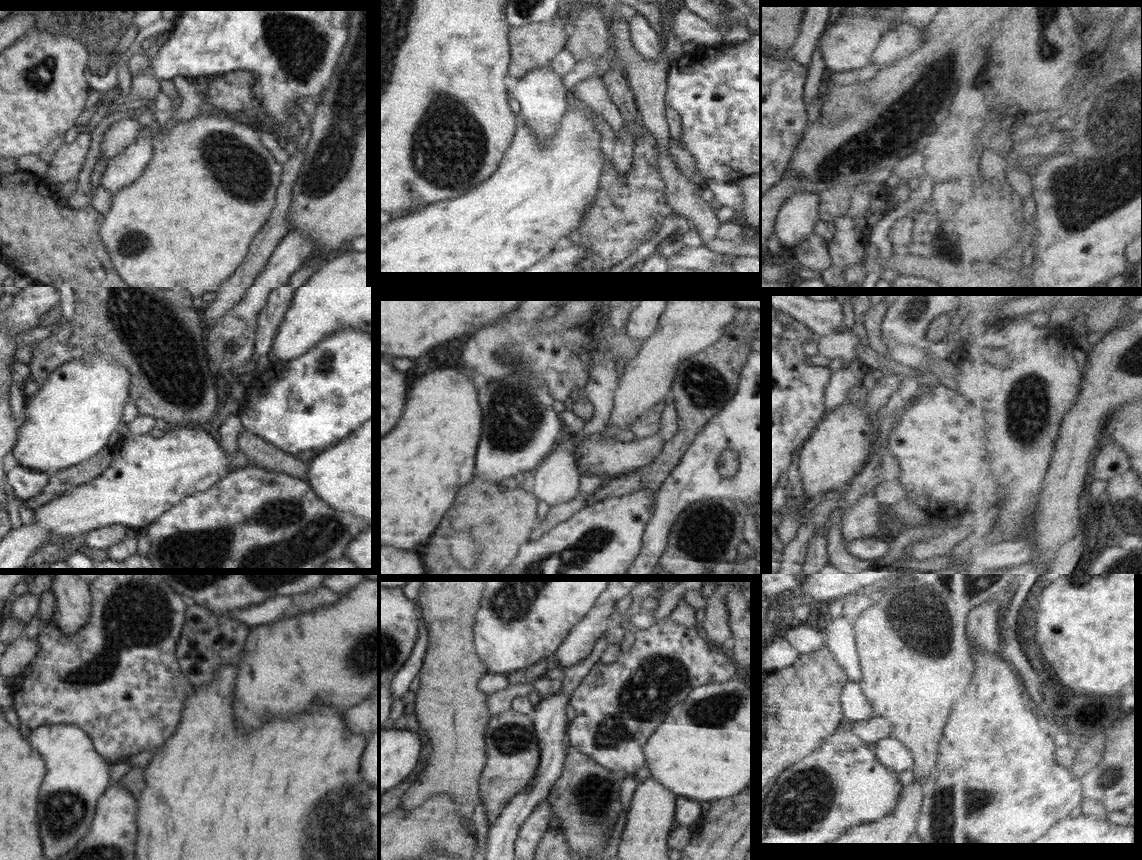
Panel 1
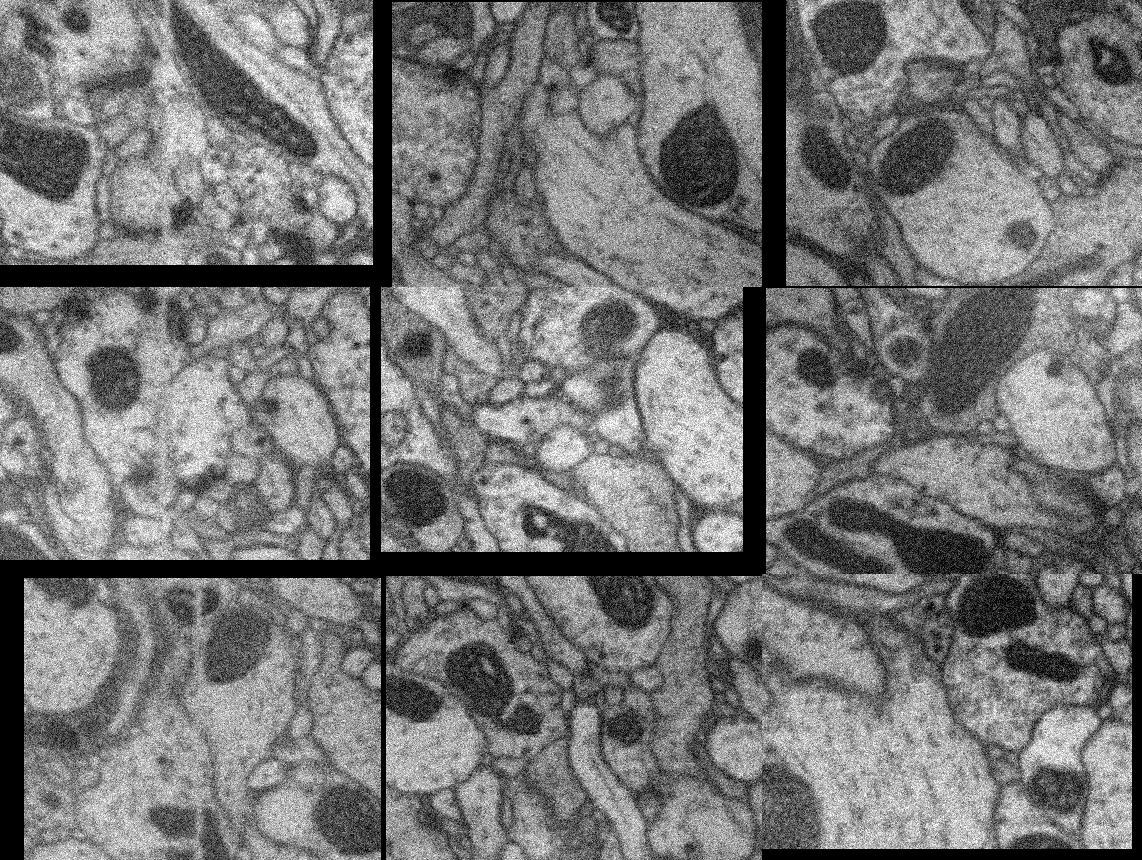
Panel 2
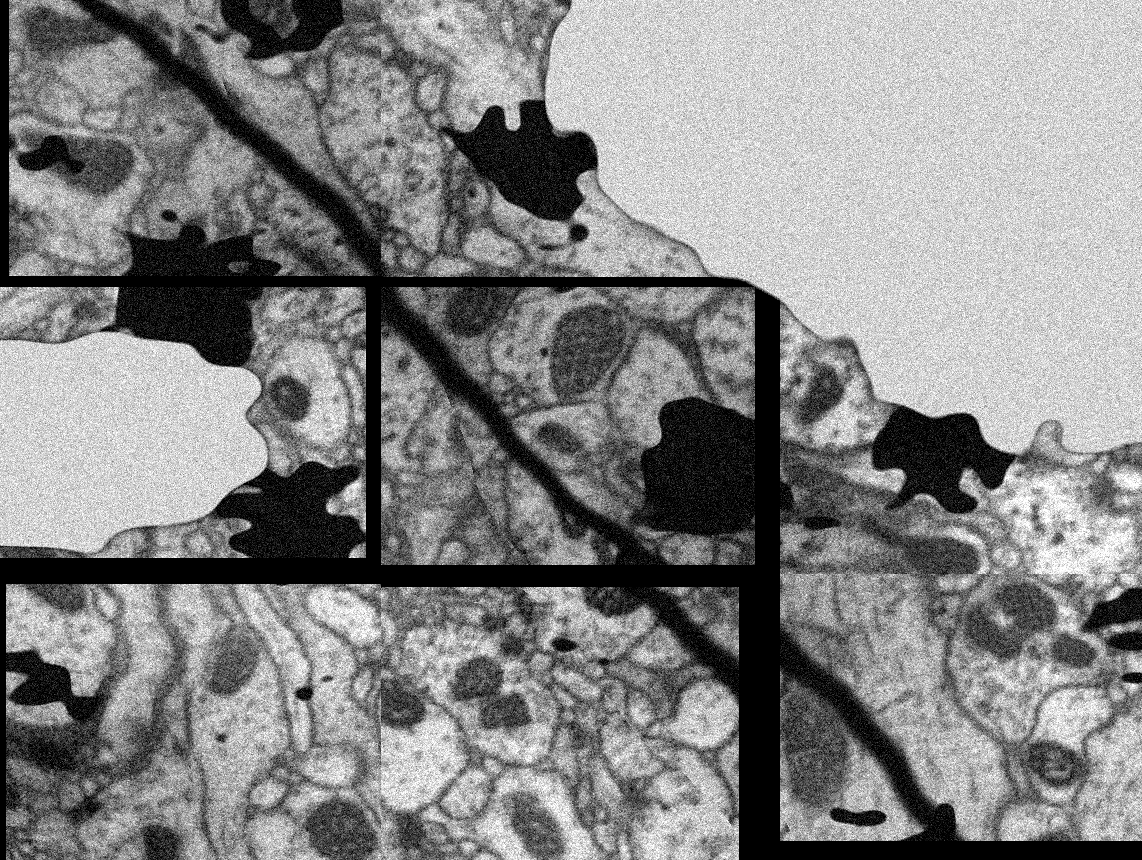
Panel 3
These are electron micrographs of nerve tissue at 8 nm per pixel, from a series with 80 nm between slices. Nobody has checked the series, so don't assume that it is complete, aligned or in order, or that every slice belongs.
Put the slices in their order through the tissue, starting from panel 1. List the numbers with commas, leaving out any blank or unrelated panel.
1, 2, 3

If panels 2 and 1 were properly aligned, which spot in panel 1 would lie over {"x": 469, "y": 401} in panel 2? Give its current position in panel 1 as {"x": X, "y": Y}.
{"x": 651, "y": 436}

